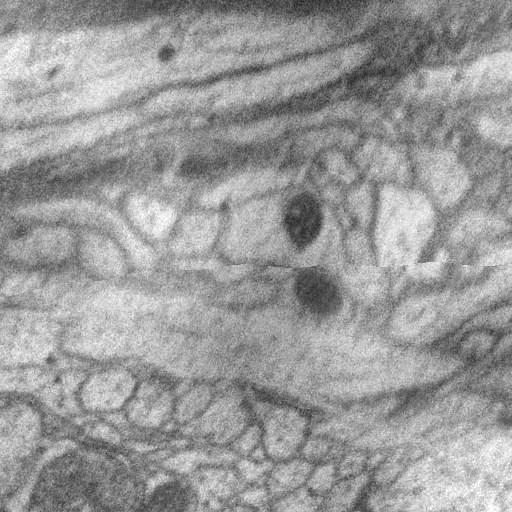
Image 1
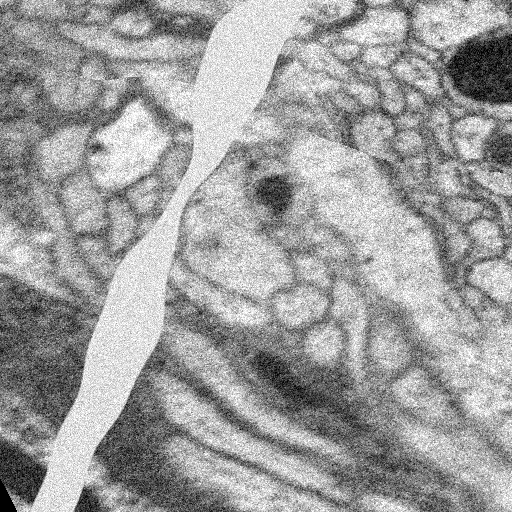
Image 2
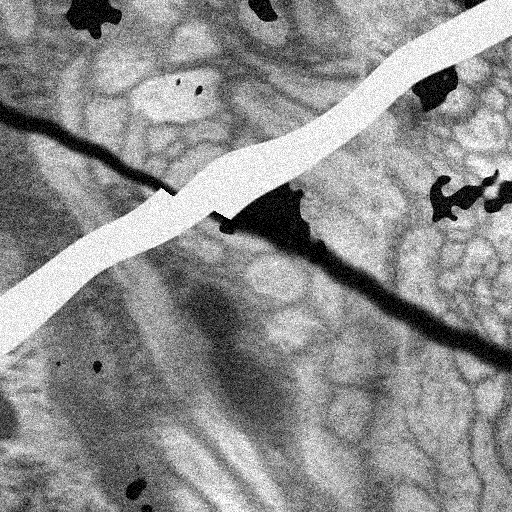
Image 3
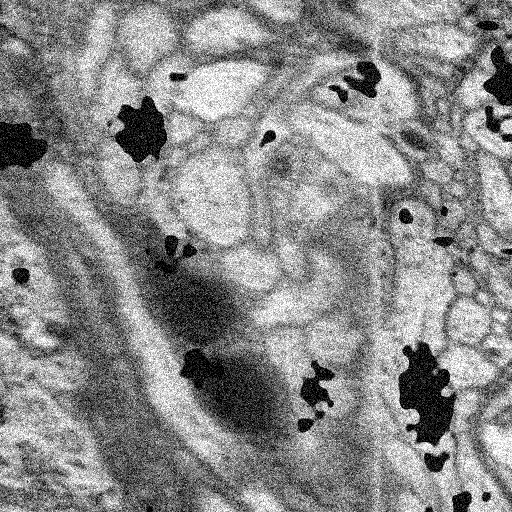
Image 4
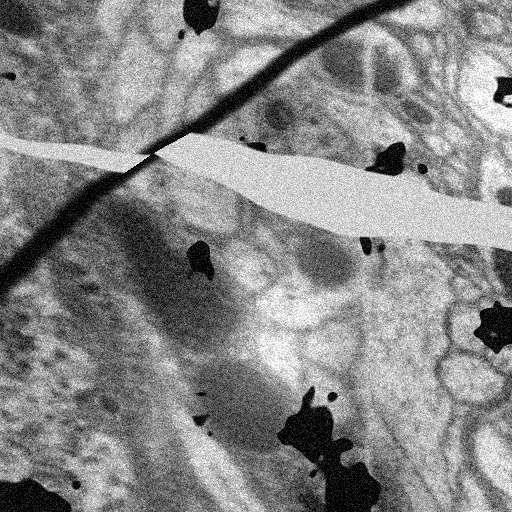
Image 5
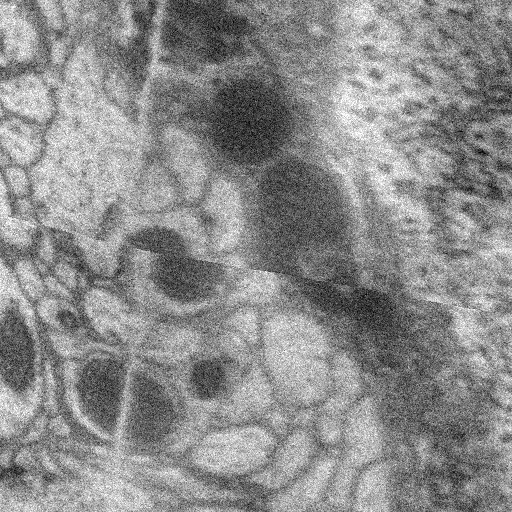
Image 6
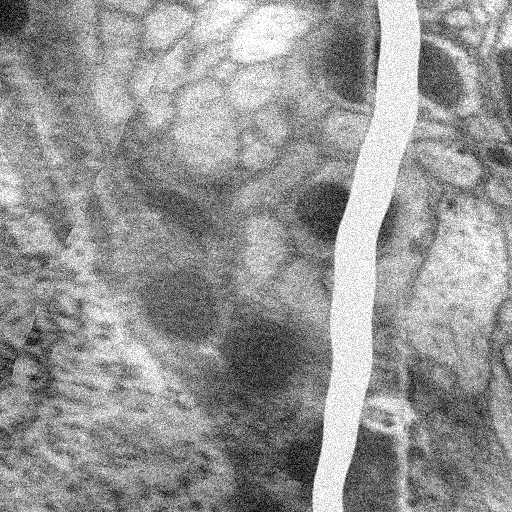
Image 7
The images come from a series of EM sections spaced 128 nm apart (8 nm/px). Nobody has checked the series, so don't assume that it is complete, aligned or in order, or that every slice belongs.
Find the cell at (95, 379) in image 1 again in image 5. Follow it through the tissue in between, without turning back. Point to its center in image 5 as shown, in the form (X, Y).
(473, 379)

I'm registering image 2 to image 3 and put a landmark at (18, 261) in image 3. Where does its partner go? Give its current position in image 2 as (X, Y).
(50, 373)

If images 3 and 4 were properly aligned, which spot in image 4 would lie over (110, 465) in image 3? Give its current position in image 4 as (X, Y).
(96, 456)

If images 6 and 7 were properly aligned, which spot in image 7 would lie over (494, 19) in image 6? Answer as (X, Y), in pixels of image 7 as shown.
(29, 510)

